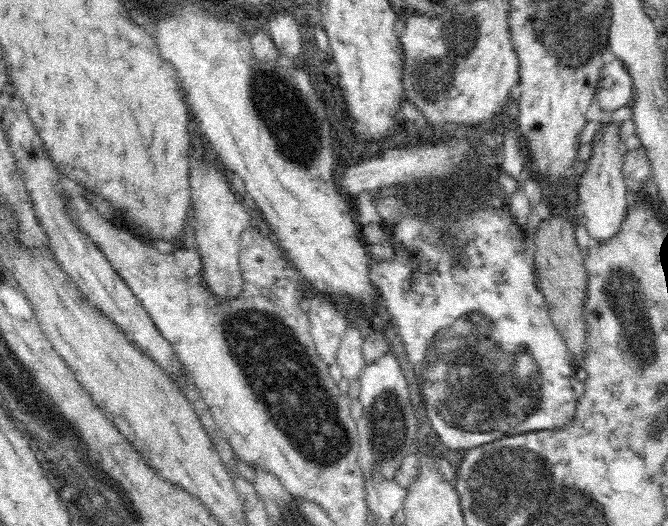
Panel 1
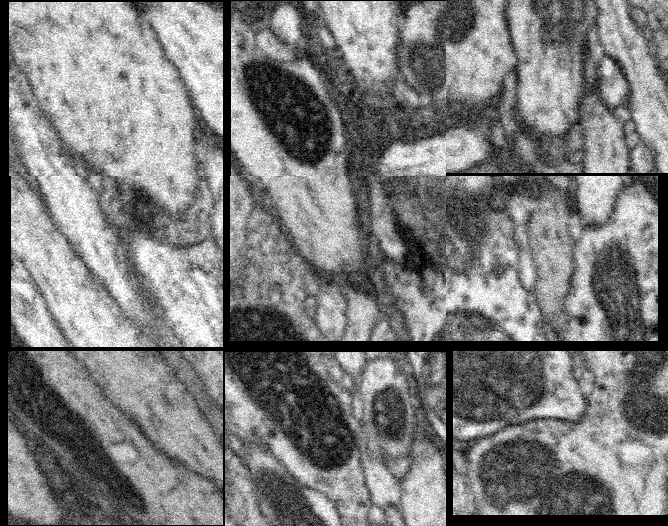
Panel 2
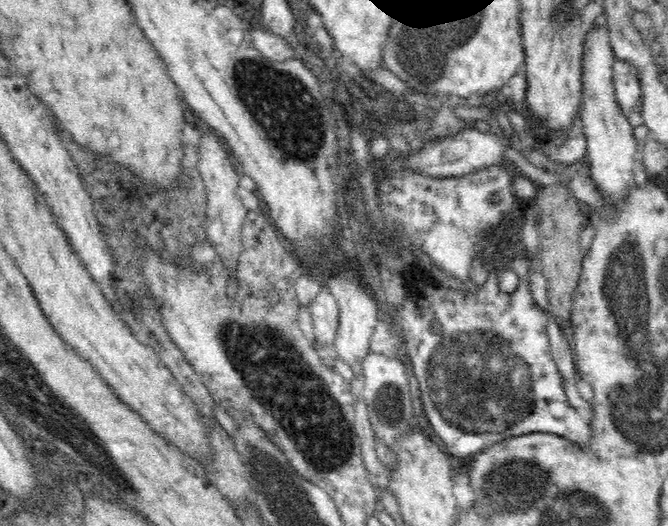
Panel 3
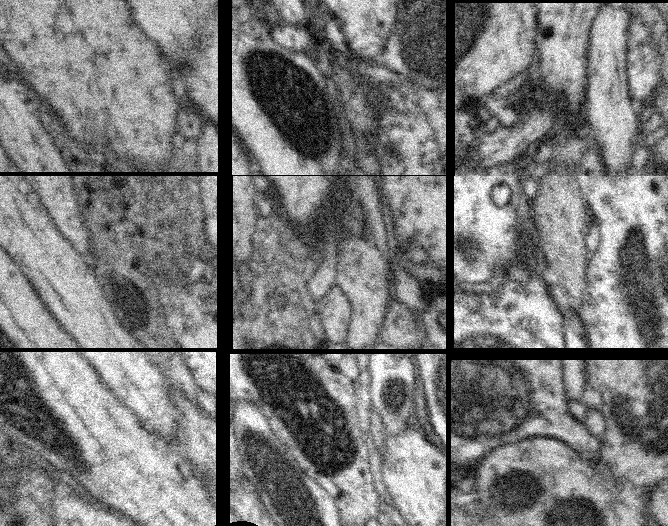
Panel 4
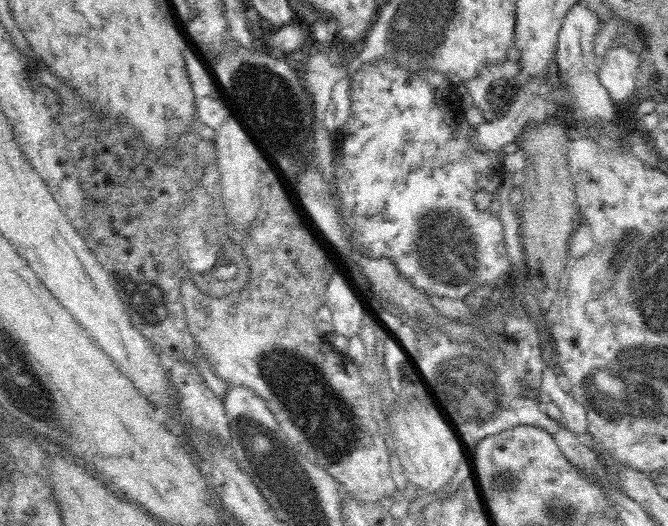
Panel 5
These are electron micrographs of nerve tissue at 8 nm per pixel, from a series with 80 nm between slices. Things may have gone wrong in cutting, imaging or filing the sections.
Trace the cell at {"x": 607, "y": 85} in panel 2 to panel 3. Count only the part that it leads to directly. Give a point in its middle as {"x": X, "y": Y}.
{"x": 628, "y": 78}

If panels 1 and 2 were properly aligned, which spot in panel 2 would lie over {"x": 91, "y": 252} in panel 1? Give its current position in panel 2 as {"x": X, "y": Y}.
{"x": 103, "y": 245}

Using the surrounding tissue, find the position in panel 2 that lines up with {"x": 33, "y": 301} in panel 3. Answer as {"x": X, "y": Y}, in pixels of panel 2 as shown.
{"x": 40, "y": 293}

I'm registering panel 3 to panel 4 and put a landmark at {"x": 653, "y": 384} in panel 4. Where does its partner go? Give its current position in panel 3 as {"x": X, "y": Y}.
{"x": 642, "y": 373}

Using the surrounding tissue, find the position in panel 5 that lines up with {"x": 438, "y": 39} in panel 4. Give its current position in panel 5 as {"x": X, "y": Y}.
{"x": 419, "y": 32}

